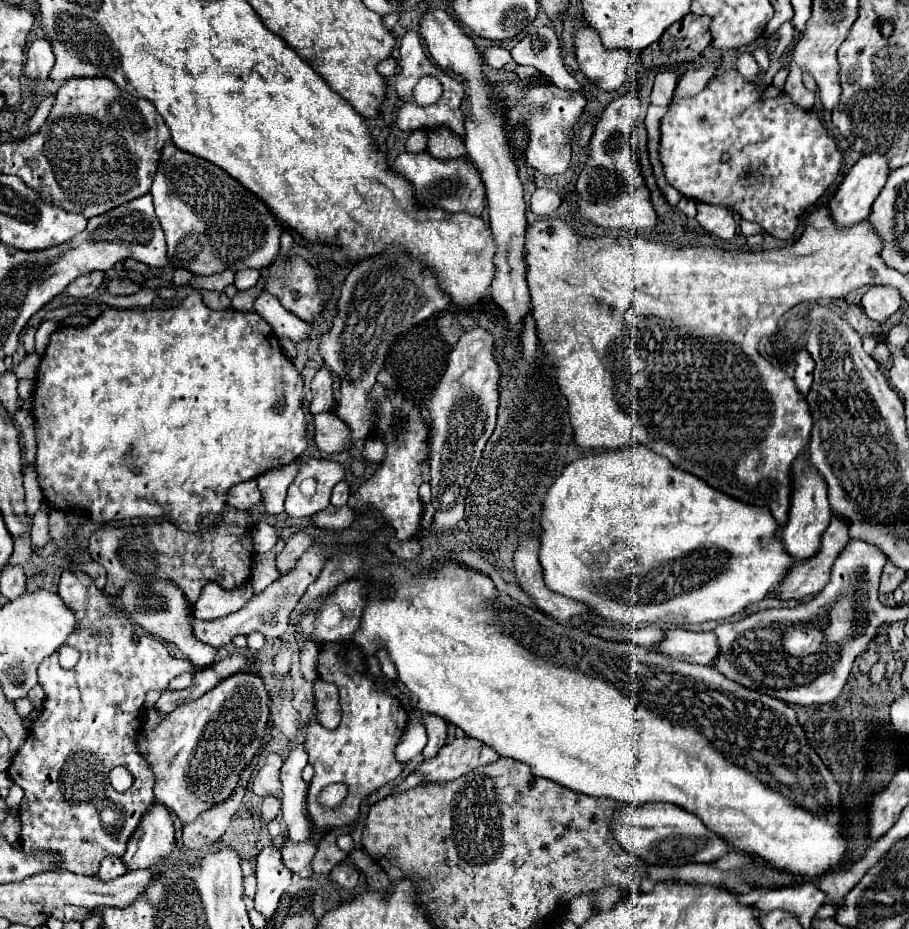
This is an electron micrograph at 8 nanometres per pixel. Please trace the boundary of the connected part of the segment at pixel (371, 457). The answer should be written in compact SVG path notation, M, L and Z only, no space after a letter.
M368 438L368 440L364 442L364 452L362 452L364 460L378 464L378 462L382 460L382 454L384 454L384 442L382 442L382 440Z

